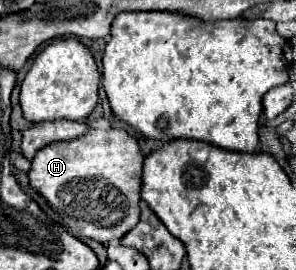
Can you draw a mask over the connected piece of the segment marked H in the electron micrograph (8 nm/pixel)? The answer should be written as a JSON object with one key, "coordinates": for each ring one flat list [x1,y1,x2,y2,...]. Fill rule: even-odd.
{"coordinates":[[88,130,84,136,70,140,70,142,58,142,44,146,38,150,38,154,32,160,32,168,28,172,30,186,40,192,48,204,58,212,62,218,62,224,66,230,76,232,76,236,92,238,100,244,110,244,110,242,120,242,120,238,132,230,138,224,140,216,140,186,142,186,142,160,144,156,140,154,136,138,132,138,124,130],[84,184,90,184,88,196,80,196,80,188]]}

